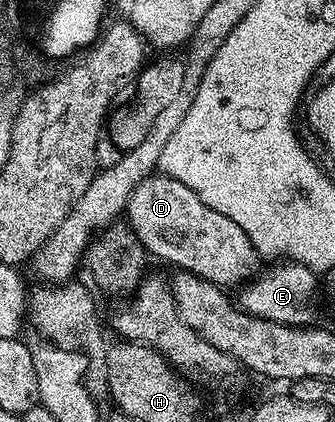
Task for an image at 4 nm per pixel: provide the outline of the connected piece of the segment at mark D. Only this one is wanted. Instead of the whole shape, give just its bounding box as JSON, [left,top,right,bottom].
[126,173,260,289]

